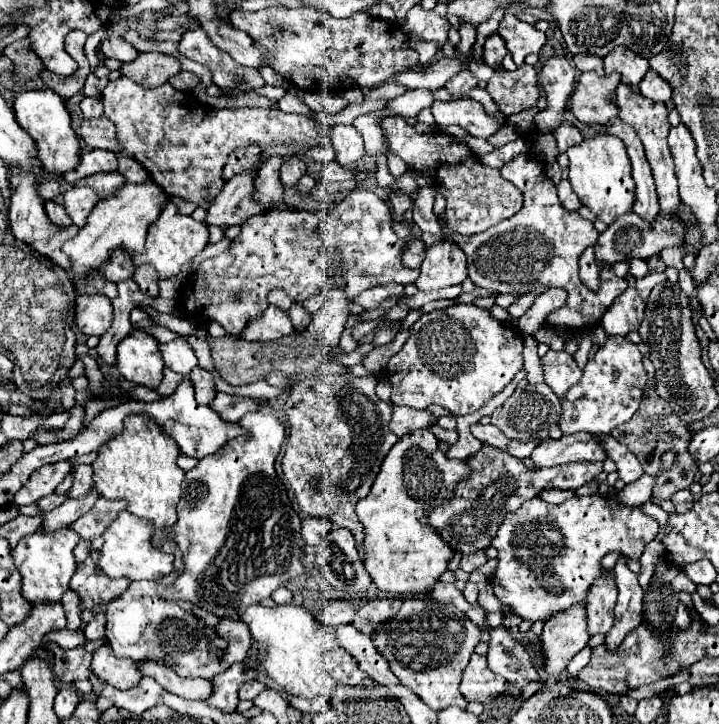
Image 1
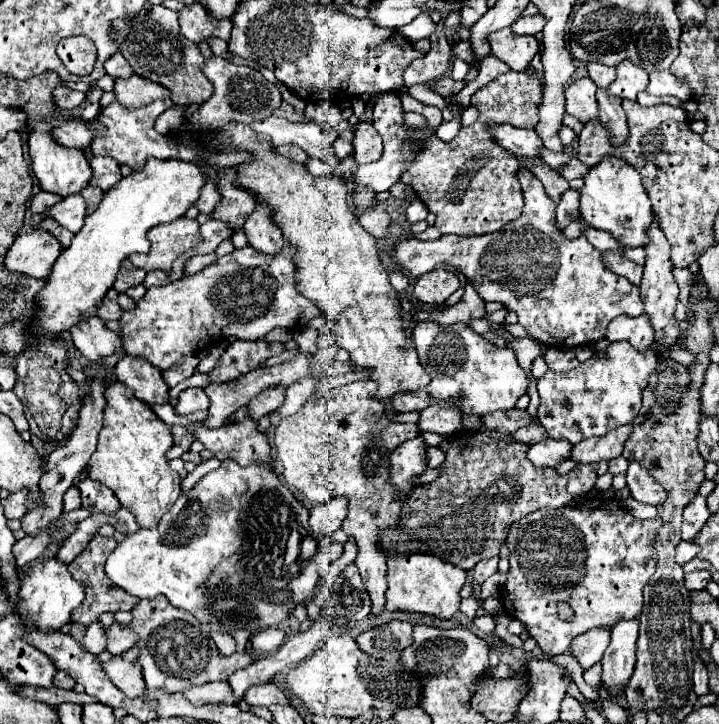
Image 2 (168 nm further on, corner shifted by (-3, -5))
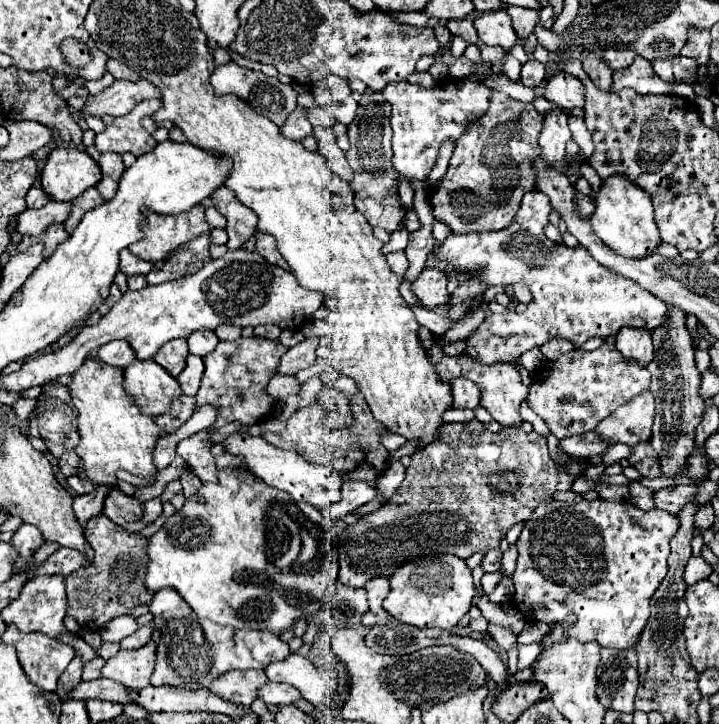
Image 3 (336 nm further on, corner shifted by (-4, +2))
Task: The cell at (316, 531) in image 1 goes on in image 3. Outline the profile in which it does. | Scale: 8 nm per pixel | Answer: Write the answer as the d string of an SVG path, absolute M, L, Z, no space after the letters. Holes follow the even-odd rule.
M352 481L352 483L344 483L342 485L342 499L334 505L330 505L328 509L324 509L324 515L330 521L338 521L342 517L346 517L348 513L352 513L354 509L358 509L360 505L372 501L376 497L376 487L364 483L364 481Z

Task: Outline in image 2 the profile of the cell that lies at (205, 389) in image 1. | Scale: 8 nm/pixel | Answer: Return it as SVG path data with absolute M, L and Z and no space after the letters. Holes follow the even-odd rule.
M187 388L179 396L179 402L175 406L175 414L189 416L197 410L207 410L207 408L209 408L209 398L205 396L205 390L203 388Z

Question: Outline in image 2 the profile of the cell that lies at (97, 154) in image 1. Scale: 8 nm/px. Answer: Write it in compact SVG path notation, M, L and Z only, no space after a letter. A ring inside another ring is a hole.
M93 158L91 168L93 168L93 178L89 184L101 188L103 192L113 188L121 180L119 164L113 158Z

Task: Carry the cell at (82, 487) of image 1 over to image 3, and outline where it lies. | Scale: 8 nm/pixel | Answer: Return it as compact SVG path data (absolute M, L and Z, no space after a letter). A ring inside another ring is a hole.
M110 489L110 493L104 499L102 515L106 515L110 521L122 525L122 523L134 521L134 517L142 515L142 503L136 497L120 493L118 489Z

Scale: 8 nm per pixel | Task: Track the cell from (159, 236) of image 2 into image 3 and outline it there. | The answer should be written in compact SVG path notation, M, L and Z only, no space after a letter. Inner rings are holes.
M196 205L180 215L146 213L146 217L148 221L142 225L144 239L132 243L128 249L132 255L152 263L166 259L170 251L174 251L182 243L188 243L210 231L202 205Z

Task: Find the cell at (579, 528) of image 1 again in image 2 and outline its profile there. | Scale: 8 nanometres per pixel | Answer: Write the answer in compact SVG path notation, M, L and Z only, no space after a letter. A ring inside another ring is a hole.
M602 497L599 503L595 501L595 505L592 499L586 499L577 506L545 508L521 518L511 526L507 536L511 570L505 586L501 588L503 612L521 620L537 640L539 648L551 656L563 654L575 636L585 634L591 628L613 628L617 620L637 618L643 608L643 586L655 574L657 552L651 546L659 526L661 518L643 522L635 520L619 501L608 497ZM559 602L567 602L573 608L575 616L571 622L557 616Z

